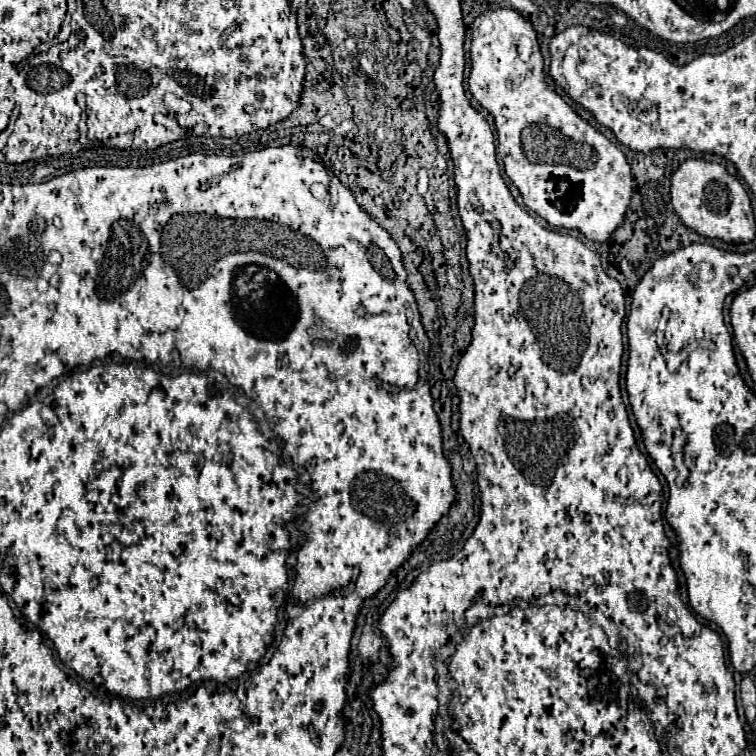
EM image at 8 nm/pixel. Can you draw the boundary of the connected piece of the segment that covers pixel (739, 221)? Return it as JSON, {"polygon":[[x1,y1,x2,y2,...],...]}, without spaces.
{"polygon":[[701,157,685,159,671,177,671,201,681,221,699,235,733,243,747,243,755,237,749,195,739,179,733,177,721,163]]}

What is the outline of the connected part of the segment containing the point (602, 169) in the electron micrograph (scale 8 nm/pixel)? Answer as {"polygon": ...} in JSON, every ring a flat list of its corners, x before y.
{"polygon":[[515,9,485,11,473,21,471,31,473,39,469,51,473,67,469,75,469,91,495,117,497,151,503,159,507,177,521,191,523,203,551,227,577,229,591,241,607,241,621,225,631,199,633,181,627,157,547,85,537,31,521,13]]}

